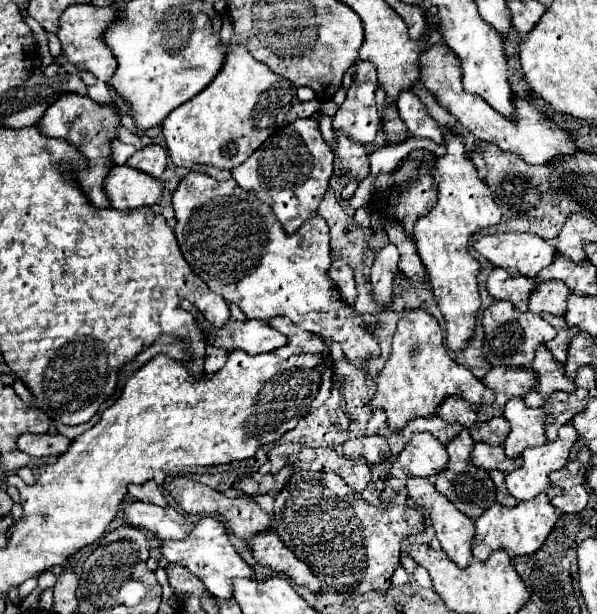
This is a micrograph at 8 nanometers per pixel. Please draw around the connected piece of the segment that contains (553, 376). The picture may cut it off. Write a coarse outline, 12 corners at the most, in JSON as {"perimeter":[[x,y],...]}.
{"perimeter":[[545,345],[537,347],[531,367],[537,385],[525,395],[541,407],[553,391],[575,391]]}

